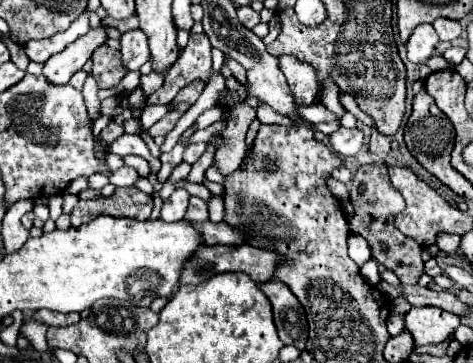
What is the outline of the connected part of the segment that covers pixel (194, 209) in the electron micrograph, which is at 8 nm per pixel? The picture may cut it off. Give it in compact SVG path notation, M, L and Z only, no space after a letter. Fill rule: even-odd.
M191 196L189 208L187 208L187 214L185 214L185 220L193 222L193 224L203 224L203 222L207 222L207 220L209 220L209 214L207 214L207 202L203 202L201 198Z

